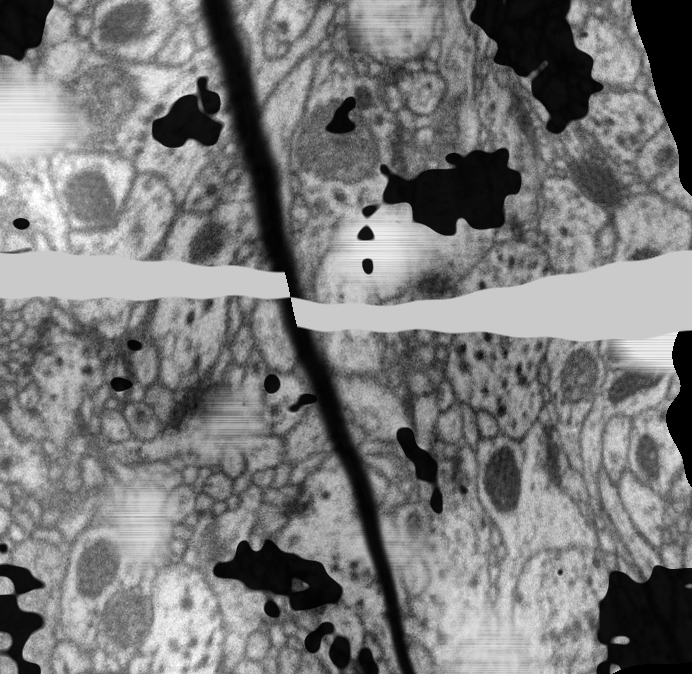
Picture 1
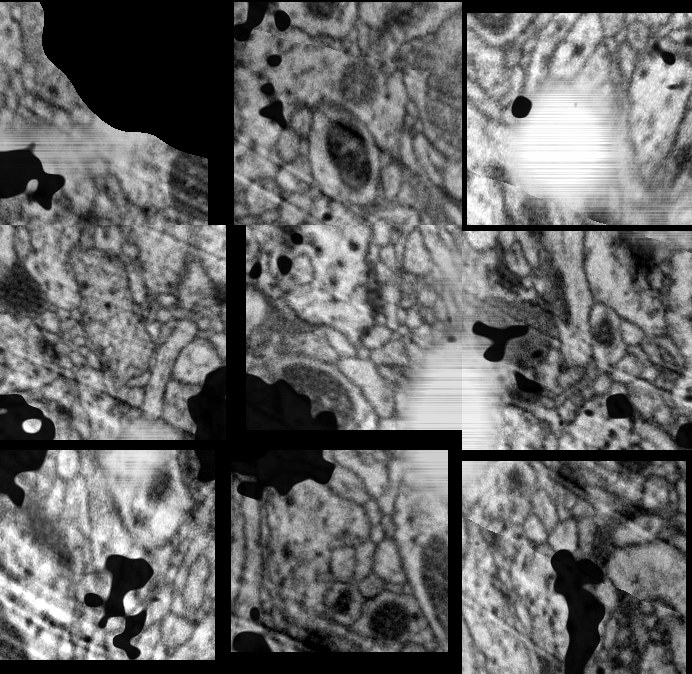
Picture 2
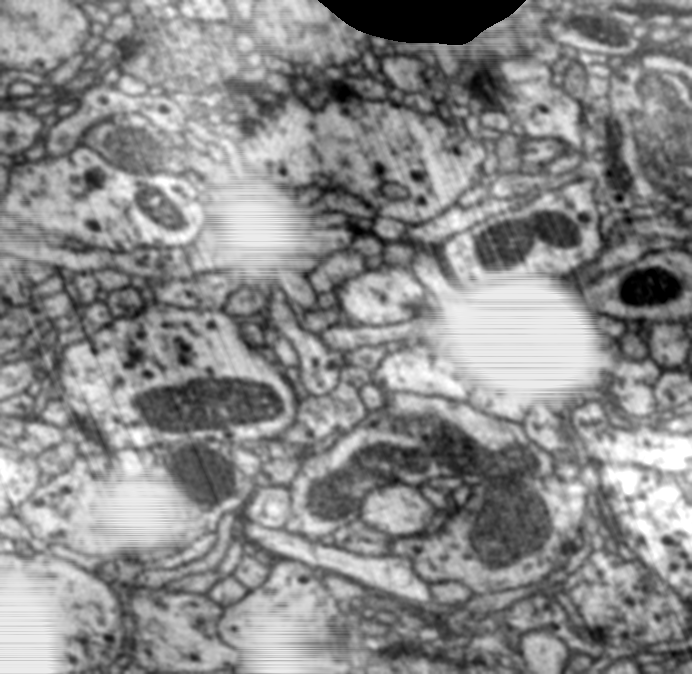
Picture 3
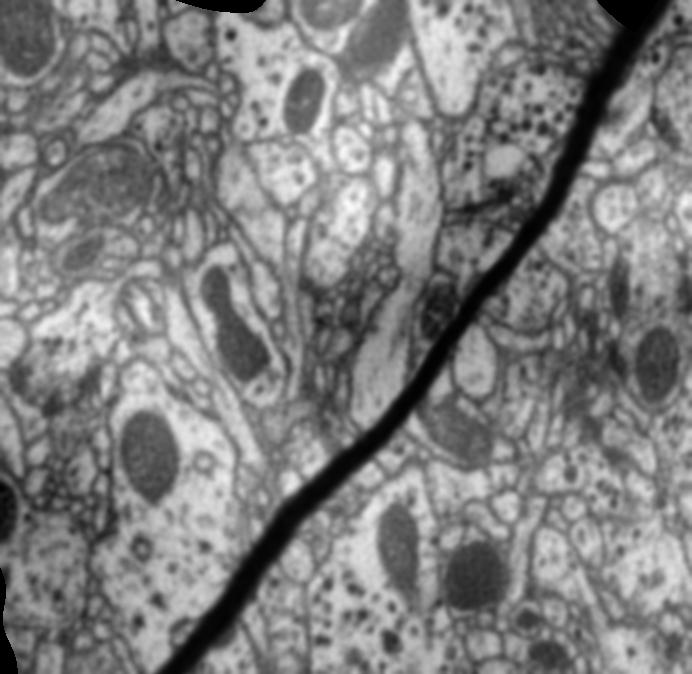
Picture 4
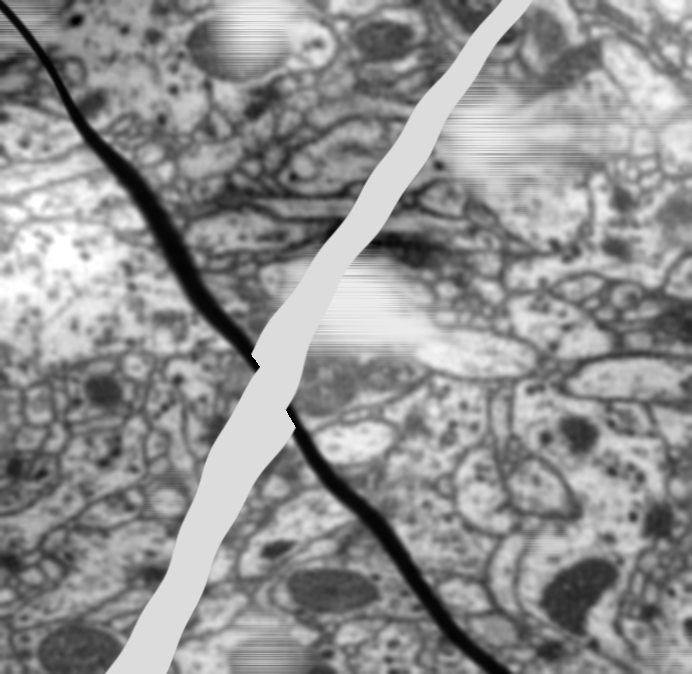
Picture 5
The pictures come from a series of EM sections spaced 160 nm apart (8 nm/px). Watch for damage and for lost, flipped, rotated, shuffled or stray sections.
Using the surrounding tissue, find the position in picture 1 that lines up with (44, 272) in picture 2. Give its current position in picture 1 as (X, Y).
(582, 211)

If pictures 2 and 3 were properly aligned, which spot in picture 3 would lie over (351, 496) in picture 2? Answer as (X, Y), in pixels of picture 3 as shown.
(67, 462)

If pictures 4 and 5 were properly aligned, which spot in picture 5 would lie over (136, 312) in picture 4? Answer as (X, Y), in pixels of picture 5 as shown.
(387, 51)

